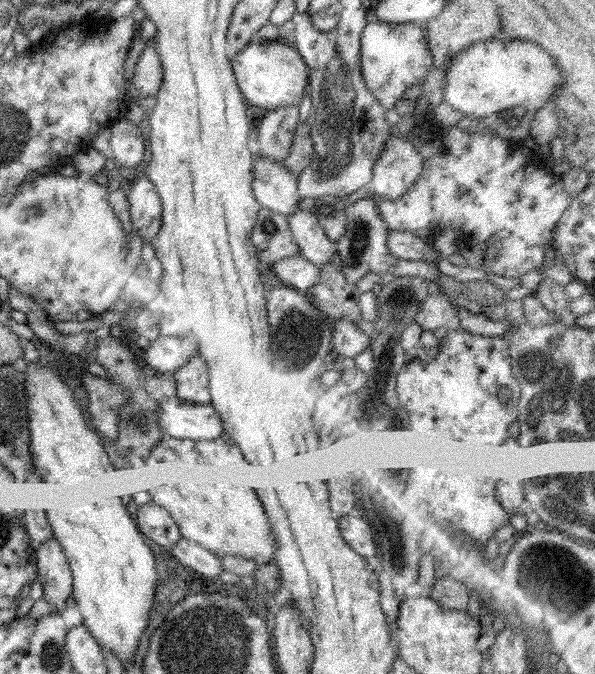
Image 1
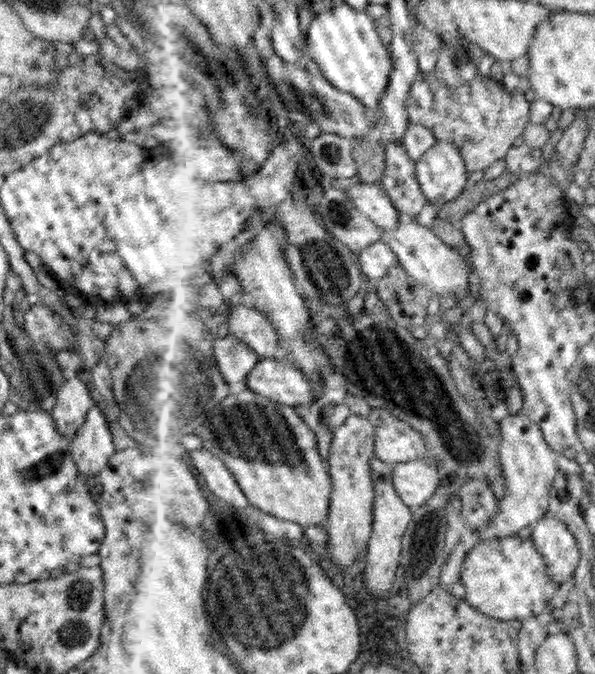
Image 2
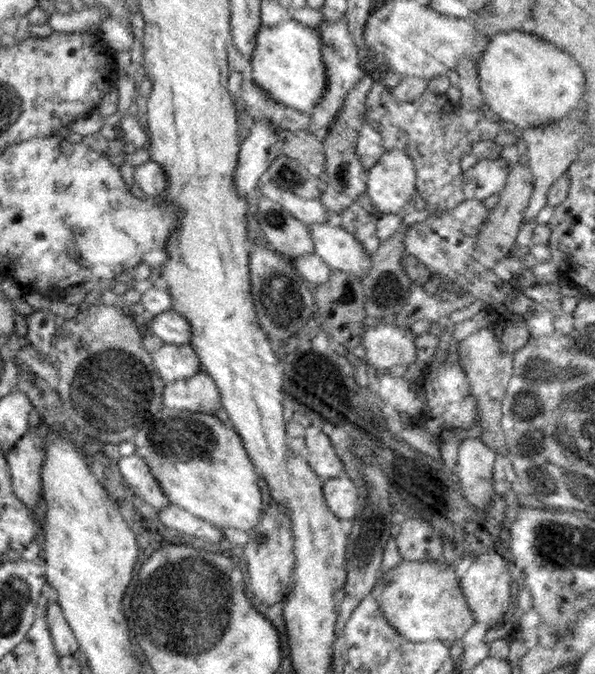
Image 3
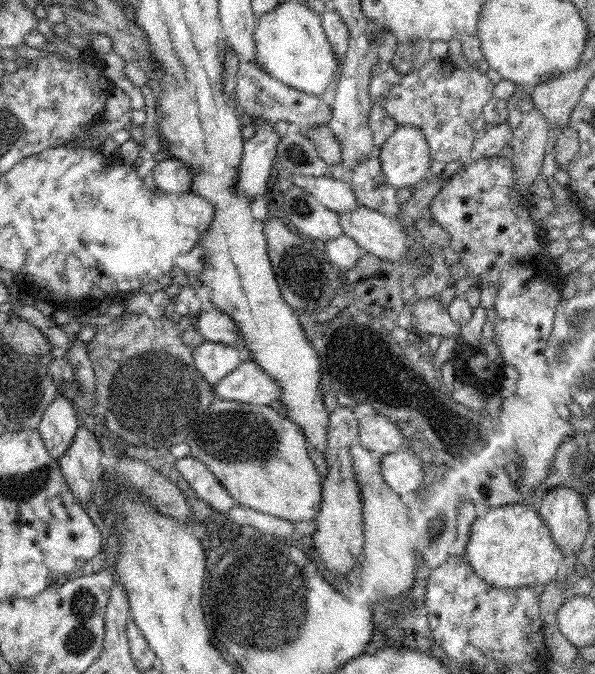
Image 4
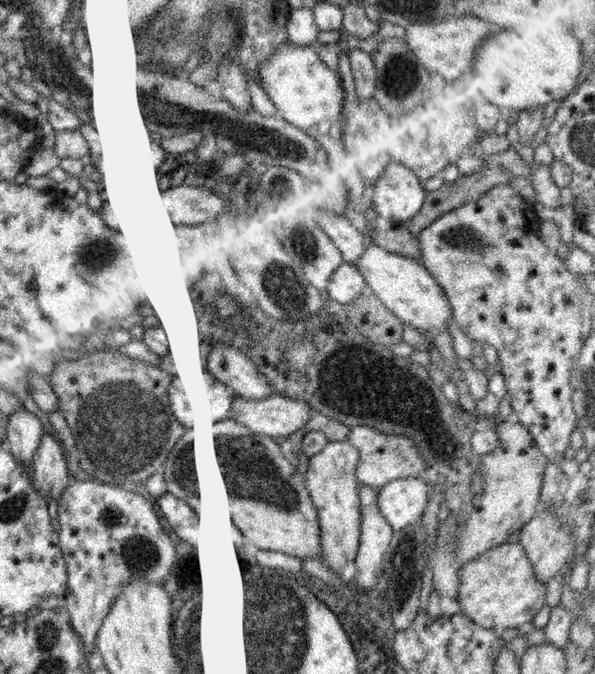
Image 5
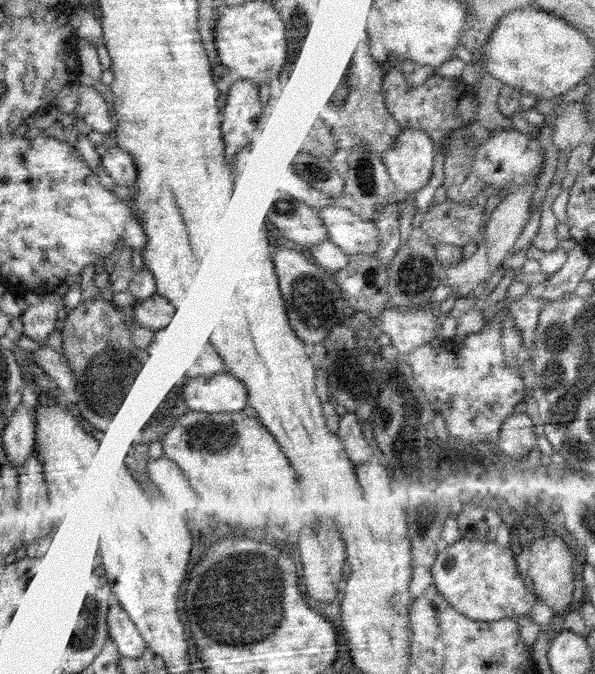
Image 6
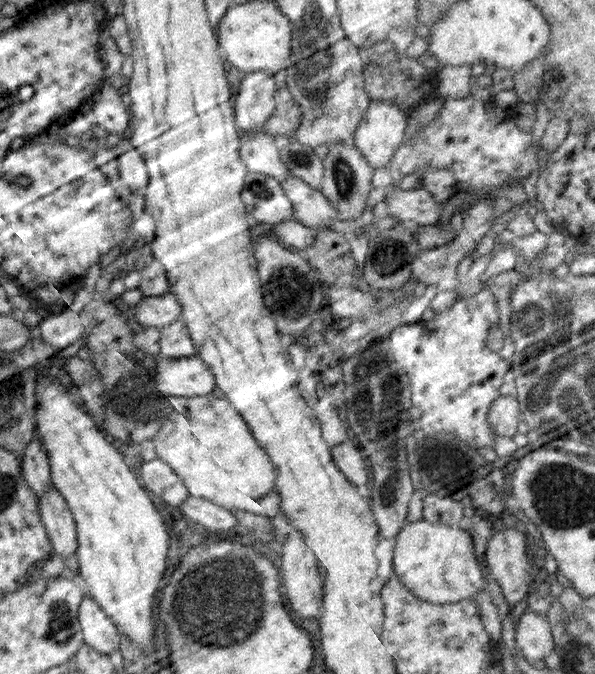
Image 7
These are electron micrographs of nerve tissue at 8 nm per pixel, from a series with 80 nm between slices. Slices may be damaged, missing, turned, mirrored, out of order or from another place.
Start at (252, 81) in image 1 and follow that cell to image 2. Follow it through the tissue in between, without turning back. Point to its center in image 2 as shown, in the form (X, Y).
(342, 41)

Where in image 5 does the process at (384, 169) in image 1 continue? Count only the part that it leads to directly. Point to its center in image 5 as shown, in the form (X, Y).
(398, 195)

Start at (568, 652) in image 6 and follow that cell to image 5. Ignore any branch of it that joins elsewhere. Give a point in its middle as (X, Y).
(544, 667)

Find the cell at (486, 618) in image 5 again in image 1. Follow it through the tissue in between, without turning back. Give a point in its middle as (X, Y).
(437, 643)

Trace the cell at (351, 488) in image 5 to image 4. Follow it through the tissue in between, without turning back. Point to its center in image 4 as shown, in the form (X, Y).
(339, 537)

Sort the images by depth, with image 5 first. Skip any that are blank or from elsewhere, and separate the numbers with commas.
5, 2, 4, 3, 6, 7, 1

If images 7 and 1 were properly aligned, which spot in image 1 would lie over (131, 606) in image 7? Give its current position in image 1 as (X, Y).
(124, 644)

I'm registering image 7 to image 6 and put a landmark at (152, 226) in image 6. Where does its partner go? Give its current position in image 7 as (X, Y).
(169, 225)

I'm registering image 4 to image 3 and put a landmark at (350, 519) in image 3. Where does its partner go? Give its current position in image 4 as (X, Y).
(405, 491)

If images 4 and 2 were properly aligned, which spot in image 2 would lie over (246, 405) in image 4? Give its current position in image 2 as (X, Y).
(257, 402)

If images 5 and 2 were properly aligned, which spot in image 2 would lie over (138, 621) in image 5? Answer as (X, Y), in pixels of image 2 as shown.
(175, 576)

